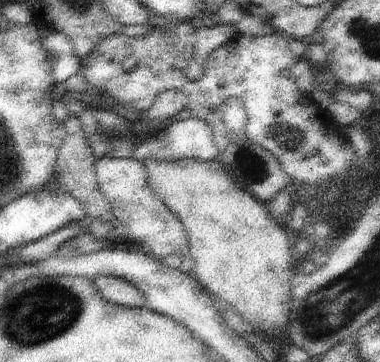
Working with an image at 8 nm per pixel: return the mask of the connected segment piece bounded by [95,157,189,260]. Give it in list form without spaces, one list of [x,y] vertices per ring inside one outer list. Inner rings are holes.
[[[106,157],[95,164],[98,186],[108,199],[118,218],[133,238],[145,250],[162,260],[168,255],[182,256],[189,252],[189,238],[182,221],[154,192],[148,182],[148,170],[143,160],[130,157]]]

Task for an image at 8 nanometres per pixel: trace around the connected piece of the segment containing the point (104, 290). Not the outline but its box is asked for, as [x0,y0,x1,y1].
[93,275,147,308]

